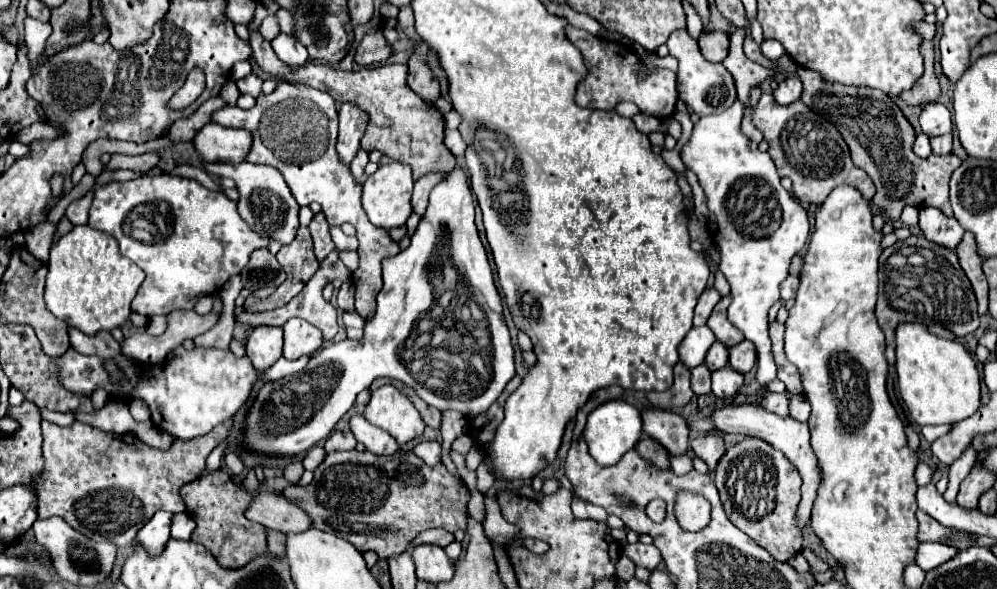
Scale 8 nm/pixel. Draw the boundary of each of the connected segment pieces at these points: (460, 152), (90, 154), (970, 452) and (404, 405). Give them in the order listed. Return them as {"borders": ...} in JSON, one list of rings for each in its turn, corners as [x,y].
{"borders":[[[[446,129],[444,136],[444,143],[449,143],[445,144],[445,146],[449,149],[449,151],[451,151],[451,153],[456,158],[464,157],[467,144],[463,140],[458,130]]],[[[115,139],[93,141],[83,153],[83,163],[87,167],[87,173],[93,177],[103,173],[103,169],[105,169],[105,165],[101,163],[103,153],[125,153],[125,151],[127,151],[127,145],[123,141],[115,141]]],[[[969,445],[963,453],[963,457],[959,457],[955,463],[951,463],[949,467],[949,487],[947,491],[943,493],[943,497],[949,501],[949,503],[957,503],[957,493],[959,493],[959,485],[961,481],[969,475],[969,471],[973,469],[975,465],[975,455],[977,451]]],[[[383,385],[371,395],[363,415],[369,423],[385,429],[401,445],[417,439],[425,429],[425,421],[413,403],[391,385]]]]}

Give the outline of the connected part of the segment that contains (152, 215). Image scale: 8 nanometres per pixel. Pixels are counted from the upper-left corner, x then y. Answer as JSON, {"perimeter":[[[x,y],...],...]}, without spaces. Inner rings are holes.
{"perimeter":[[[169,175],[109,183],[97,189],[89,209],[89,227],[115,237],[121,253],[145,271],[147,279],[131,303],[139,315],[191,309],[199,297],[219,291],[233,275],[239,275],[253,249],[267,245],[241,219],[235,201],[209,191],[195,179]],[[157,221],[159,233],[151,233],[153,243],[133,237],[135,227],[151,227]]]}

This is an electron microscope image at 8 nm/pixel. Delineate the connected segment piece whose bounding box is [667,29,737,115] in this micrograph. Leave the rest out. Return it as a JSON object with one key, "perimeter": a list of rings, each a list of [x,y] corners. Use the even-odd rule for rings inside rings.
{"perimeter":[[[685,29],[671,33],[669,41],[667,41],[669,53],[673,57],[679,59],[677,71],[677,91],[679,99],[683,99],[697,115],[713,115],[713,113],[723,113],[727,111],[737,93],[735,93],[735,85],[733,85],[733,77],[727,73],[727,69],[721,63],[709,63],[703,59],[703,55],[699,53],[699,45],[695,39],[689,37],[689,33]]]}

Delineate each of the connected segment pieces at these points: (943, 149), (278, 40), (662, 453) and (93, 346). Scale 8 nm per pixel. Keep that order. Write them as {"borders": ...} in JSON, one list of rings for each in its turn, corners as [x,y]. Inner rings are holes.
{"borders":[[[[952,133],[933,137],[933,139],[931,139],[931,147],[933,147],[933,153],[935,153],[935,155],[947,155],[947,153],[951,153],[952,145]]],[[[279,33],[273,39],[273,51],[277,53],[277,57],[287,63],[287,65],[303,65],[307,61],[307,49],[293,37],[287,33]]],[[[643,437],[643,441],[639,441],[639,445],[635,447],[635,451],[645,459],[649,461],[651,465],[659,467],[659,469],[669,469],[671,463],[669,463],[669,451],[659,443],[659,441],[653,441],[651,437]]],[[[69,329],[69,341],[75,351],[81,355],[97,355],[101,359],[113,359],[121,353],[121,345],[111,337],[111,333],[97,333],[95,337],[87,337],[79,333],[79,329]]]]}

